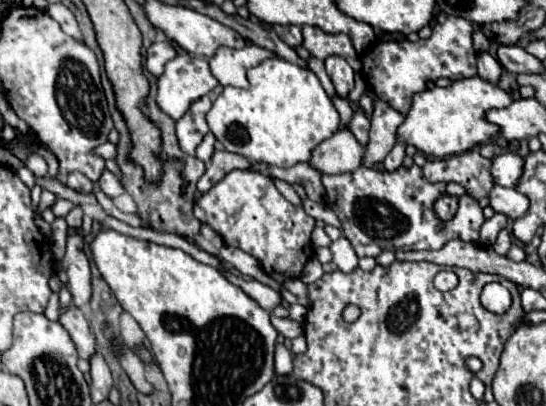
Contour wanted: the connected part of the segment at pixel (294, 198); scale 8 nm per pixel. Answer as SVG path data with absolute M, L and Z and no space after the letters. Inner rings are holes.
M275 180L275 186L277 186L277 190L279 190L291 204L295 204L295 206L301 206L301 204L303 204L301 196L299 196L289 184L285 184L285 182L281 182L281 180Z

